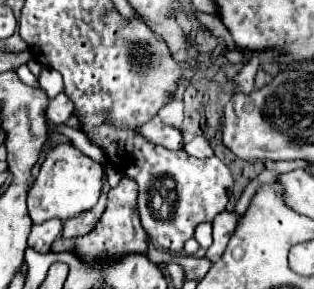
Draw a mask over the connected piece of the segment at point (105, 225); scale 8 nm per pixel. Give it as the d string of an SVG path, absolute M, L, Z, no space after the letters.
M123 176L121 182L109 190L107 208L105 208L101 220L97 222L97 226L93 228L93 232L89 232L87 236L81 236L81 238L73 238L73 240L65 240L59 236L51 246L53 252L65 252L71 248L89 262L107 260L107 256L115 258L115 256L129 254L129 252L141 252L141 254L147 252L147 234L143 232L143 226L141 226L141 220L137 214L137 184L135 184L135 180Z

